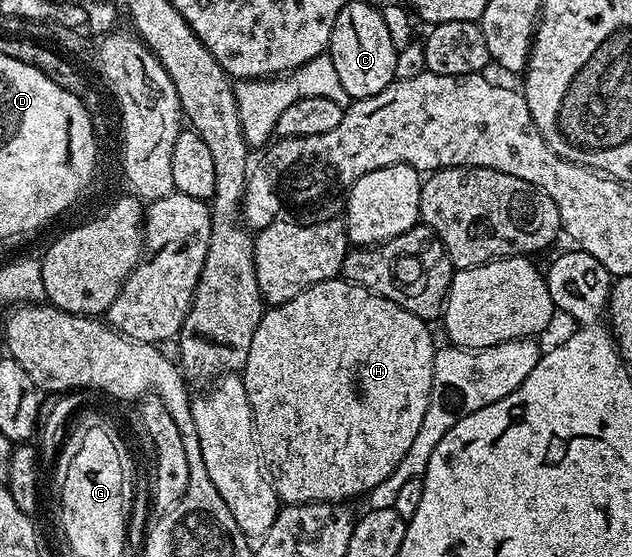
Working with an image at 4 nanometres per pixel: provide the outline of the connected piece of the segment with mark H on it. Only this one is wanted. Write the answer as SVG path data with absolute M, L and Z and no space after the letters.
M342 278L317 282L297 294L297 298L268 307L264 311L253 334L253 346L249 346L249 358L242 366L241 375L255 419L255 438L259 441L259 455L271 485L284 505L347 502L350 501L350 496L362 497L371 492L373 486L385 482L385 478L389 478L389 474L397 470L397 462L405 458L413 438L417 438L417 430L421 430L421 418L425 418L425 410L429 406L437 341L431 337L427 328L430 328L428 321L397 306L397 302L389 302L389 298L381 298L368 288L350 284Z

